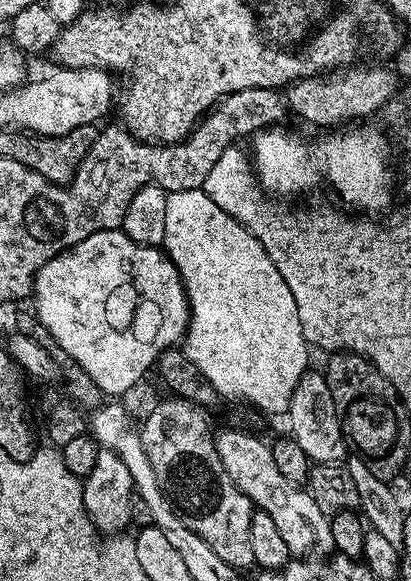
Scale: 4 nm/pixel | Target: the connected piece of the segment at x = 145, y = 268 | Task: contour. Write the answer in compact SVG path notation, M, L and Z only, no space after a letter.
M122 229L102 230L75 246L62 250L35 273L33 313L56 342L97 384L104 395L131 390L147 373L152 373L161 352L184 341L188 325L188 300L177 268L160 247L137 244Z

